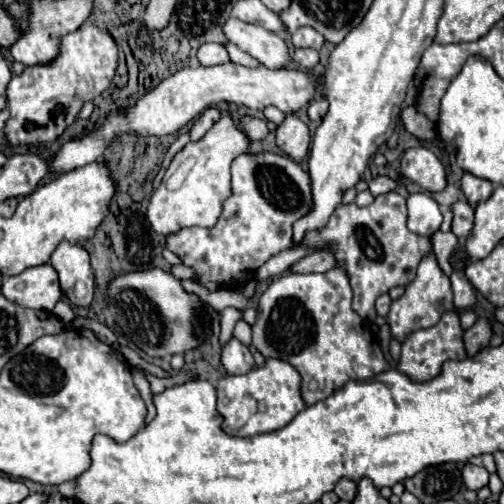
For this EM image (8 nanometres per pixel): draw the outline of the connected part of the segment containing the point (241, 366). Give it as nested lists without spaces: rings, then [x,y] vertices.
[[[232,337],[222,349],[222,365],[228,375],[242,375],[254,367],[254,357],[246,345]]]

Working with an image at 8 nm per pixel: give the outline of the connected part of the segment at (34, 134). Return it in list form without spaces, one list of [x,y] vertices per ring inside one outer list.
[[[86,21],[74,33],[60,39],[58,57],[48,65],[24,67],[20,75],[14,75],[8,83],[6,99],[10,119],[6,123],[6,137],[12,145],[32,145],[58,139],[64,129],[76,119],[86,101],[96,99],[112,83],[120,63],[118,45],[110,31],[98,27],[94,21]]]

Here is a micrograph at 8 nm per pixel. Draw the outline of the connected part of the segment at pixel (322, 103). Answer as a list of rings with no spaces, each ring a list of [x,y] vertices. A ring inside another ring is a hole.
[[[316,97],[308,105],[308,117],[312,121],[320,121],[326,115],[326,111],[328,111],[328,101],[324,97]]]

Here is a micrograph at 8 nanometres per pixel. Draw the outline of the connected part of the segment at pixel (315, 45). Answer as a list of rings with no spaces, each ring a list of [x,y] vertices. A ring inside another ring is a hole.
[[[300,27],[296,33],[292,33],[292,43],[296,49],[298,47],[312,47],[312,49],[320,51],[320,47],[324,45],[324,37],[310,27]]]

